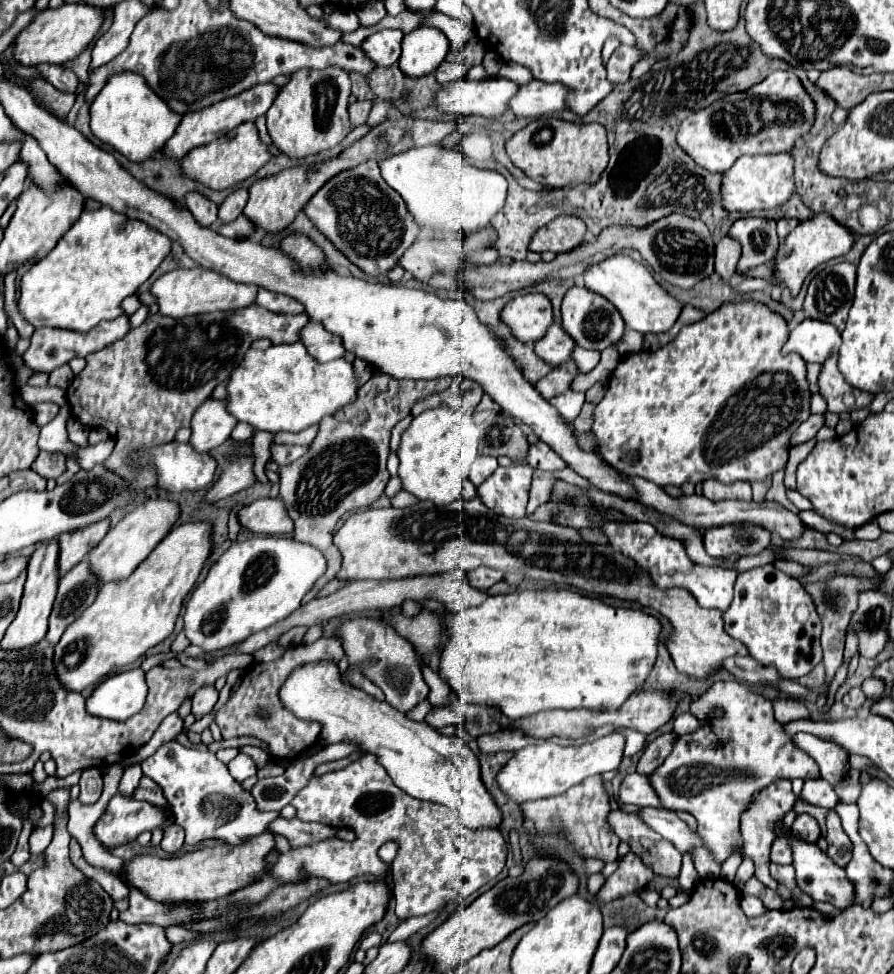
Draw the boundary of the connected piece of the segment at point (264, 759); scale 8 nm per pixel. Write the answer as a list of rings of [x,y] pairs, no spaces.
[[[245,745],[245,747],[241,747],[241,753],[251,755],[253,757],[253,761],[255,761],[255,765],[261,769],[261,767],[265,767],[267,763],[271,763],[271,755],[267,753],[267,751],[263,751],[263,749],[259,749],[259,747],[253,747],[253,745]]]

